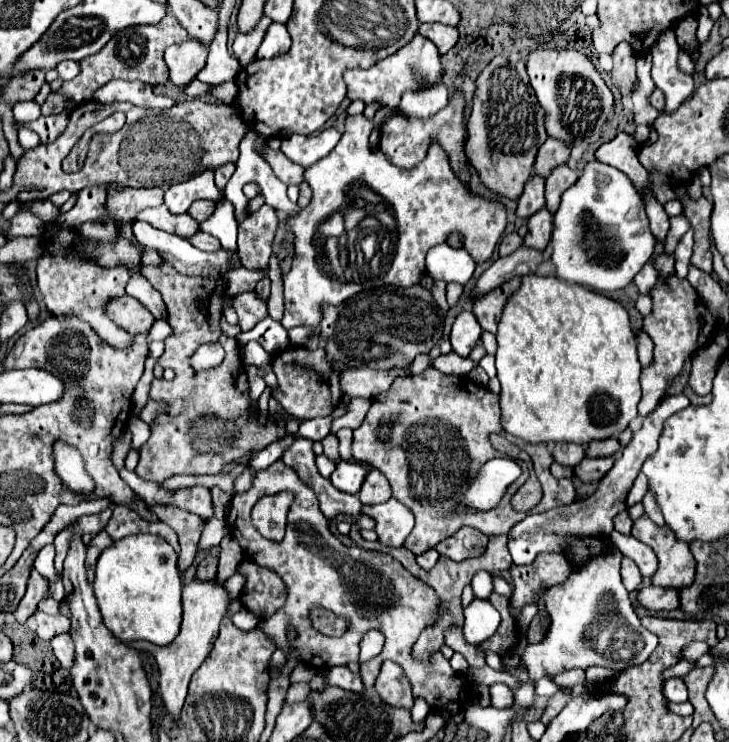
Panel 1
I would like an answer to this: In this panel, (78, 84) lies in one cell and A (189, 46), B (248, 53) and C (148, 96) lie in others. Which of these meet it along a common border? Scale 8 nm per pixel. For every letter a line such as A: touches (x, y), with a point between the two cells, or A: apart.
A: touches (164, 55)
B: apart
C: touches (122, 79)

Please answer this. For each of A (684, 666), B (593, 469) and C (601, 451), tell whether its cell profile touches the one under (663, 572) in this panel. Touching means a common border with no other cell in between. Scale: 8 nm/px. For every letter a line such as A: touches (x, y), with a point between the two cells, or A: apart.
A: apart
B: apart
C: apart

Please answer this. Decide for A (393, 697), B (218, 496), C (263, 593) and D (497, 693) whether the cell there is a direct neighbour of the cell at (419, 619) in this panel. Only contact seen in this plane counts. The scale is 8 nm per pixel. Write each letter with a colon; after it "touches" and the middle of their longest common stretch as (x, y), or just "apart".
A: touches (402, 672)
B: touches (228, 508)
C: touches (281, 579)
D: apart

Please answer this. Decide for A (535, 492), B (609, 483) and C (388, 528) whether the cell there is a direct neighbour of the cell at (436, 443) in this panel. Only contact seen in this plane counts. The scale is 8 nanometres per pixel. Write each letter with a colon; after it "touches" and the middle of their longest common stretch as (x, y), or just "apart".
A: touches (511, 504)
B: touches (516, 523)
C: touches (412, 515)

